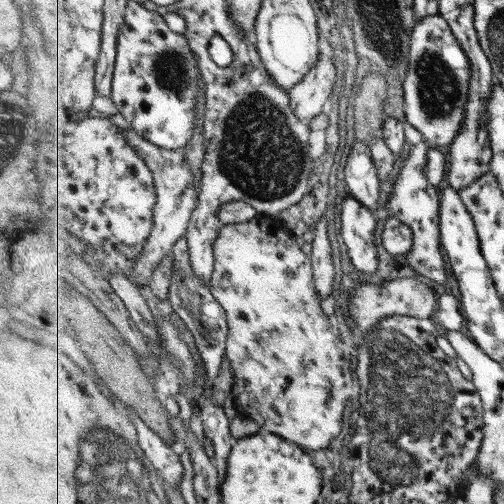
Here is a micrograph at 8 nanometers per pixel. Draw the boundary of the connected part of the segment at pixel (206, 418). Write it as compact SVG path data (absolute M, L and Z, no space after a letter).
M206 392L206 395L207 404L201 411L202 425L206 436L216 446L216 458L214 461L220 474L220 486L223 486L223 482L227 478L228 456L237 443L237 439L232 435L229 418L227 418L225 410L219 404L215 404L210 392Z

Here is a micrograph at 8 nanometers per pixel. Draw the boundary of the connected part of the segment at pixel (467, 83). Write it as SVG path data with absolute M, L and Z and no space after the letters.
M434 14L419 20L412 32L409 60L409 70L403 86L406 120L422 134L423 140L430 146L451 147L466 121L470 90L473 88L470 58L467 56L466 50L459 44L458 38L446 18L440 14Z

